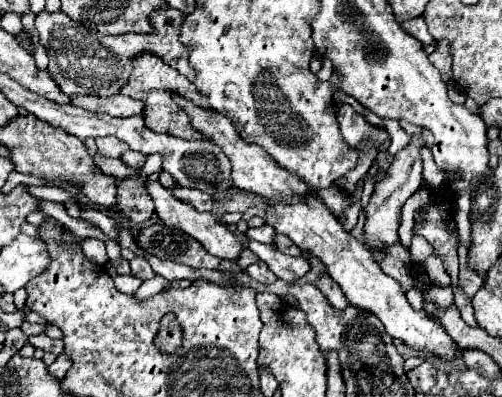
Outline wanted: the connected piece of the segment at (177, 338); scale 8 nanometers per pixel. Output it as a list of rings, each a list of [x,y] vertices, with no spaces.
[[[164,315],[160,321],[158,335],[154,337],[154,345],[160,347],[162,353],[176,353],[182,347],[182,329],[180,323],[176,323],[174,315]]]

